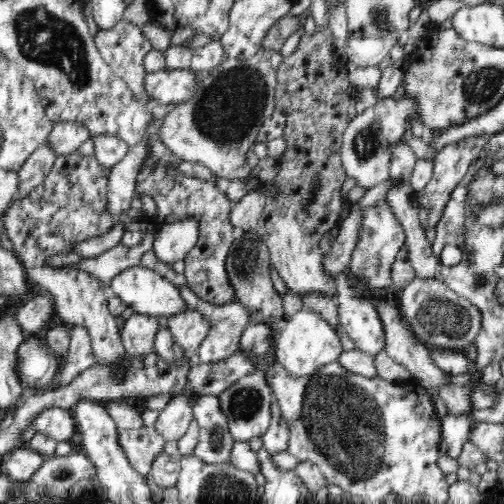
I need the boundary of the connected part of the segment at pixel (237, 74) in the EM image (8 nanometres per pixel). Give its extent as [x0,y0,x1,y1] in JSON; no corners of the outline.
[157,49,283,182]

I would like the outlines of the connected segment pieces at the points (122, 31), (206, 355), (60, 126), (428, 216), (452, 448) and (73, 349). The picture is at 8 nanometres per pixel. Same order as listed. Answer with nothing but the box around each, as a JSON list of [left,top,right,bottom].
[[94,18,153,105],[178,286,250,363],[48,121,92,155],[414,135,488,229],[441,415,474,460],[54,326,96,387]]

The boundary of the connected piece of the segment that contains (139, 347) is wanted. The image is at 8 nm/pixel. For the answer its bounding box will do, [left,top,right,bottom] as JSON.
[121,314,163,357]

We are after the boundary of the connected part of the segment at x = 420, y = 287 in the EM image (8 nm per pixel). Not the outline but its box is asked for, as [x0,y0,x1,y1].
[397,277,482,351]

